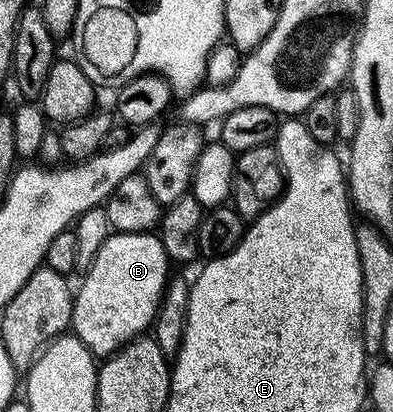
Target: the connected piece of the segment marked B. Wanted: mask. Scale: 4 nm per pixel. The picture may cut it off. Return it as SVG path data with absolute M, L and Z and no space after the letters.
M111 232L100 250L93 257L90 267L82 275L83 283L77 286L73 297L73 316L71 330L75 337L89 348L89 352L96 356L110 356L117 353L127 342L140 337L143 330L155 321L155 314L159 311L159 301L163 299L163 290L169 281L169 259L165 248L161 244L158 233L144 232L141 234L120 234Z

